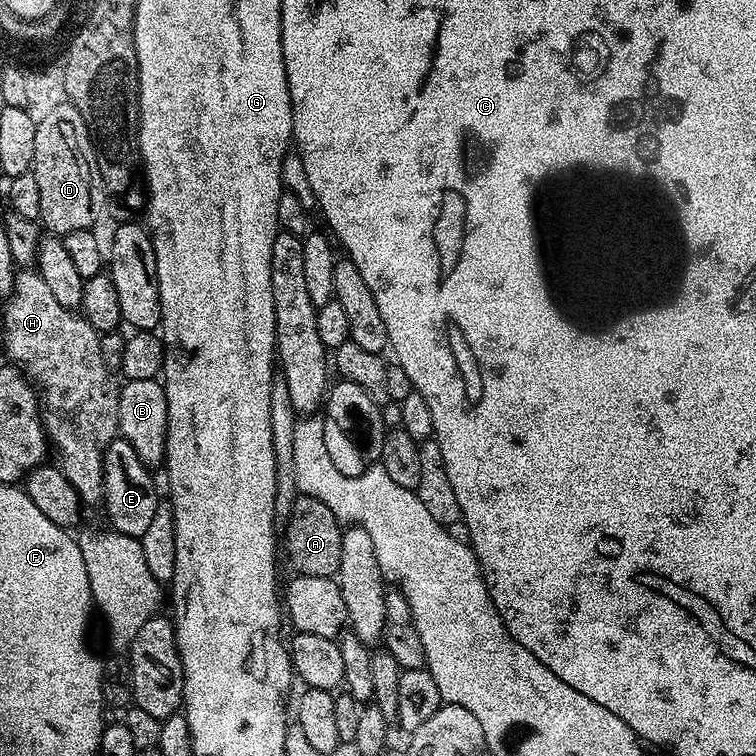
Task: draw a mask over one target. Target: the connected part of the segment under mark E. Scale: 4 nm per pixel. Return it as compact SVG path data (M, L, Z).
M122 438L114 439L104 451L104 499L102 509L108 515L111 531L139 538L146 534L154 510L162 502L162 496L156 493L156 484L152 481L149 465L144 464L134 454L134 446Z

